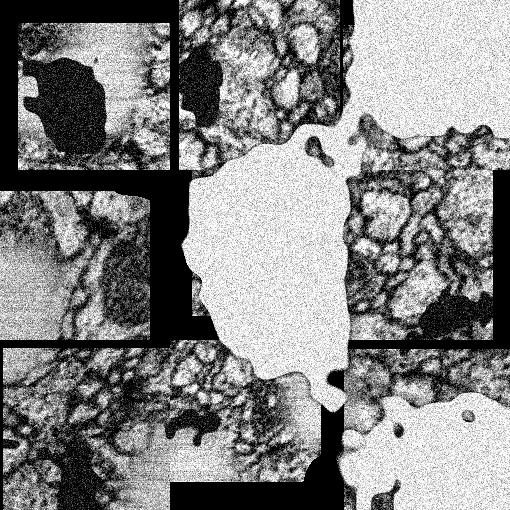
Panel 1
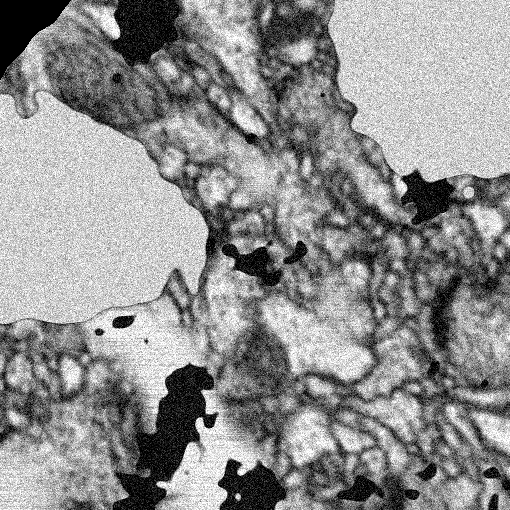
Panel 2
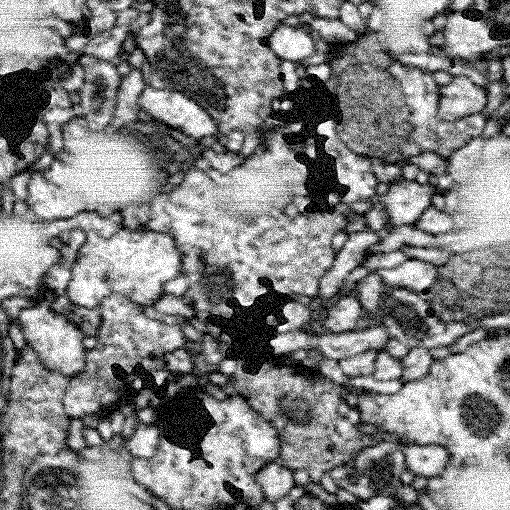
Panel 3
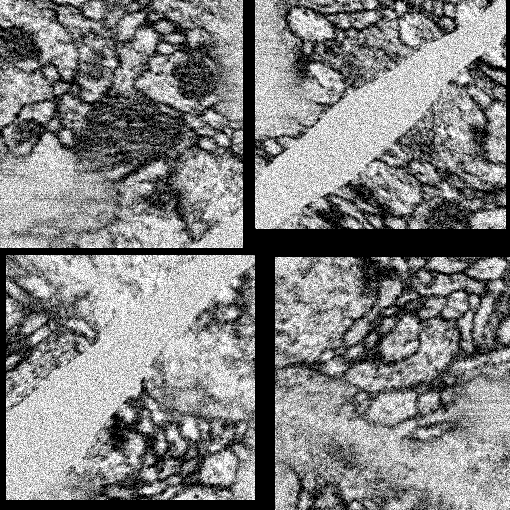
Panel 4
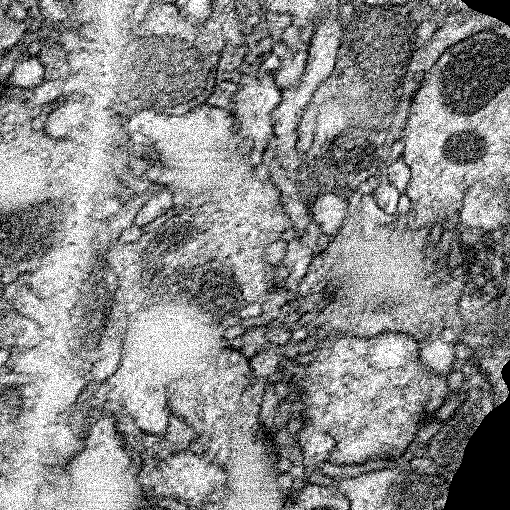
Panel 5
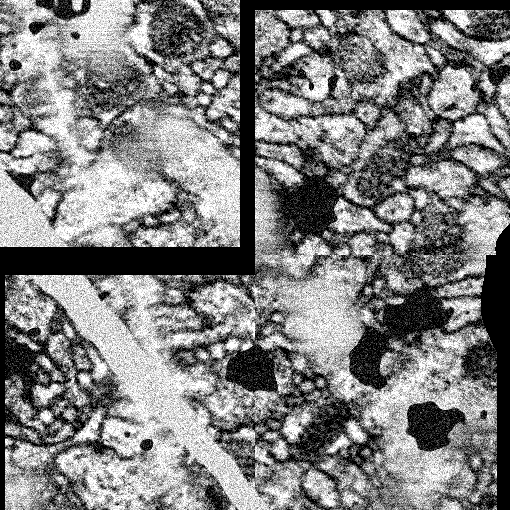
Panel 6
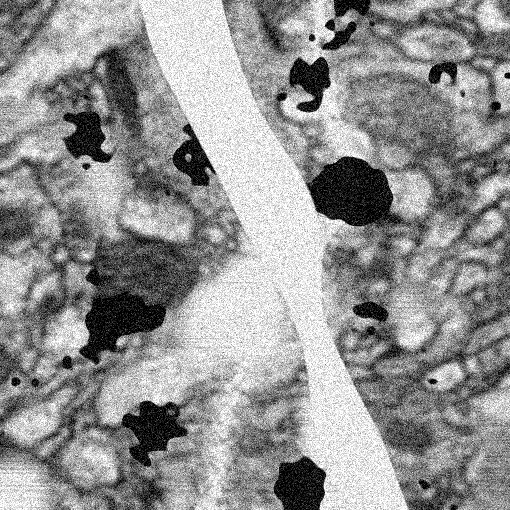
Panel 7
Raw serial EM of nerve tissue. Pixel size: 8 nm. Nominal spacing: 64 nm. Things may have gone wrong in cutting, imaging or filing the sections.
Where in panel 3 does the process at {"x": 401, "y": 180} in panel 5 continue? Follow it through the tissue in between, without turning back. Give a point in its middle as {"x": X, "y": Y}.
{"x": 417, "y": 362}

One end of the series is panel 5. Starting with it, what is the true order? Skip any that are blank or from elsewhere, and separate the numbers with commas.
5, 3, 1, 7, 4, 6, 2

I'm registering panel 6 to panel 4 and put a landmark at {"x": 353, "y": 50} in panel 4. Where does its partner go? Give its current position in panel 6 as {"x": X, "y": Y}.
{"x": 341, "y": 38}

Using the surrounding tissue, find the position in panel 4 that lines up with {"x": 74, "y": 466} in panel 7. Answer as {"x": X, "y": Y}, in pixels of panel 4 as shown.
{"x": 85, "y": 321}

